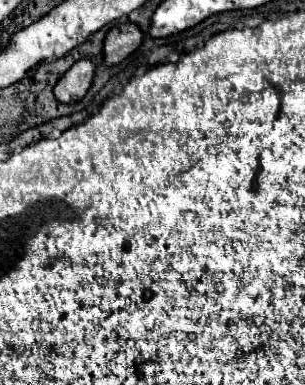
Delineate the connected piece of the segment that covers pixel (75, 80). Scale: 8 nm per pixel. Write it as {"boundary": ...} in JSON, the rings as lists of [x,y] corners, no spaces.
{"boundary":[[[81,59],[53,87],[55,99],[59,103],[75,103],[83,99],[91,81],[93,81],[93,63],[89,59]]]}

